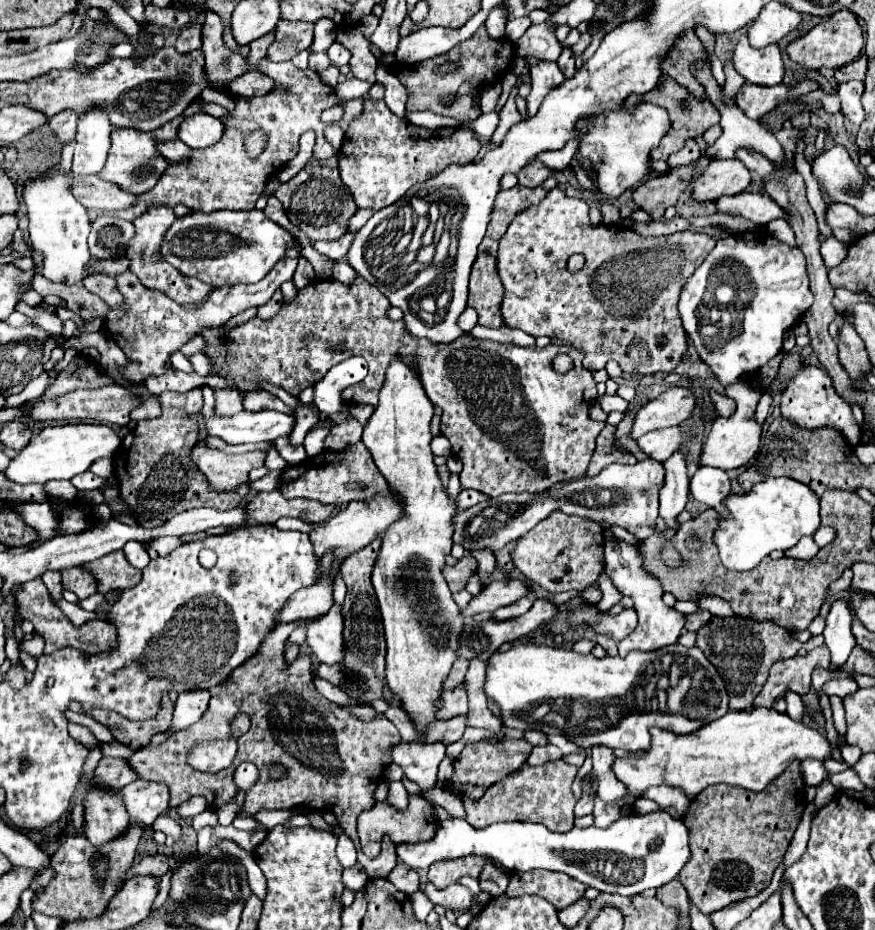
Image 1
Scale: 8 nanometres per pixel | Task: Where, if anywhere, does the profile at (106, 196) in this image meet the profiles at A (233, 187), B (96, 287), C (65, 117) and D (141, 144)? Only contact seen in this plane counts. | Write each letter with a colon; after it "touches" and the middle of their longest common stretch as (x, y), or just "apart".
A: touches (126, 207)
B: apart
C: apart
D: touches (118, 185)

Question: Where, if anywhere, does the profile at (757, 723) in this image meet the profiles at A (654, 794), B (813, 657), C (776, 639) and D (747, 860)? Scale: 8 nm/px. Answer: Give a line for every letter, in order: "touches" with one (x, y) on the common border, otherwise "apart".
A: touches (668, 785)
B: touches (762, 706)
C: touches (742, 709)
D: touches (743, 786)

